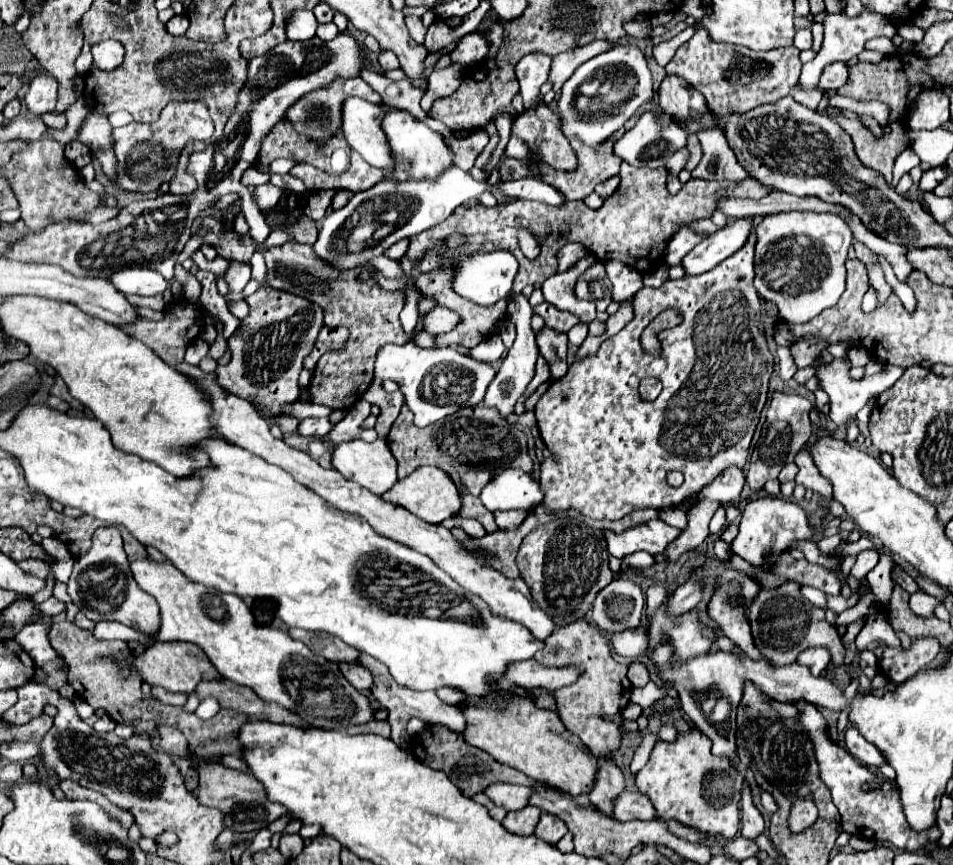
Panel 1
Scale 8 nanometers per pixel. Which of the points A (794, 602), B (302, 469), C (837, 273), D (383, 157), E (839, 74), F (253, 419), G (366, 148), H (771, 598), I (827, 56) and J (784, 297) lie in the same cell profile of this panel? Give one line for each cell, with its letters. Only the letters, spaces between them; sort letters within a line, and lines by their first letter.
A H
B F
C J
D G
E
I

